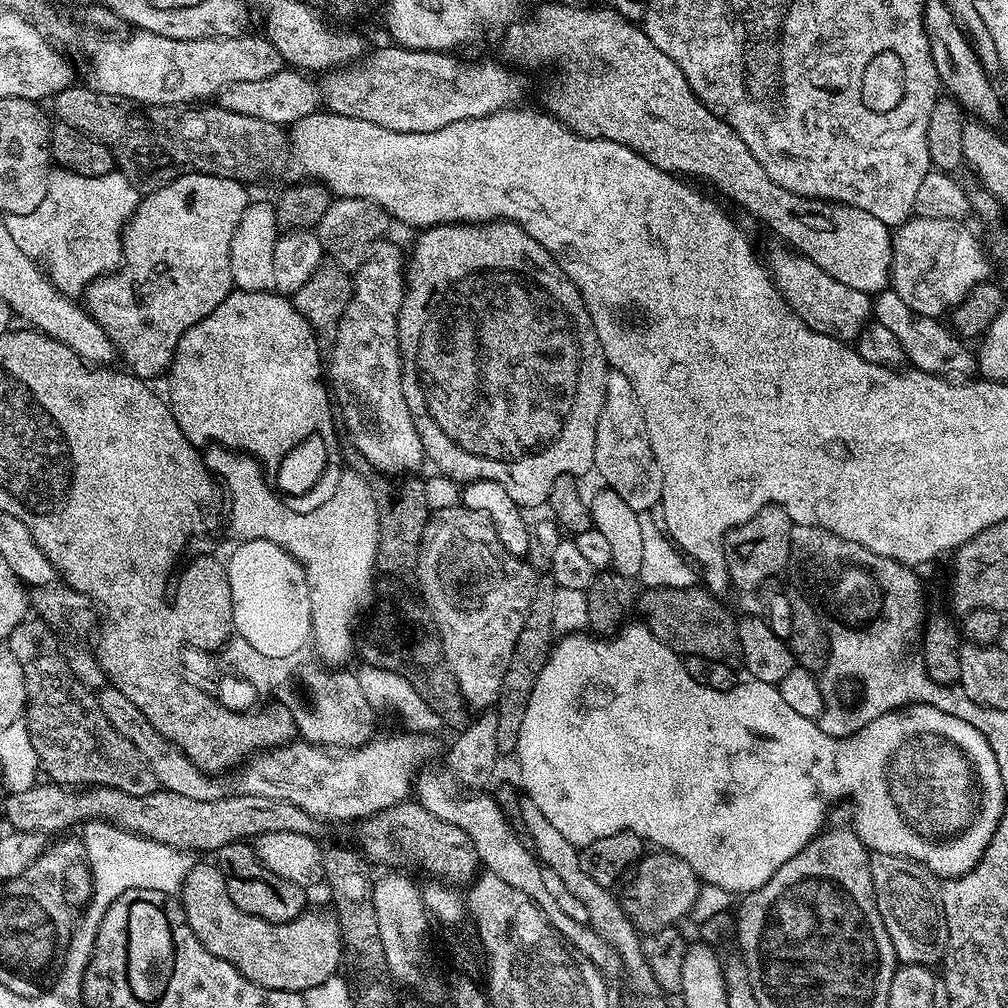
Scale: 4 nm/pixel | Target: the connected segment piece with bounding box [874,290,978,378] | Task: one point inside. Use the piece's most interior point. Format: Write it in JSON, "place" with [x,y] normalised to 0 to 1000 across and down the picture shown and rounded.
{"place":[923,345]}

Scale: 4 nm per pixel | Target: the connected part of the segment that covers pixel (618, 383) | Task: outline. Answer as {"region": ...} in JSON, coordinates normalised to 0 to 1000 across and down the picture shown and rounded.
{"region":[[[606,366],[601,377],[601,395],[594,412],[590,431],[589,460],[591,470],[602,483],[609,486],[621,502],[630,508],[648,507],[657,492],[657,466],[645,443],[640,413],[633,401],[625,377],[611,366]]]}

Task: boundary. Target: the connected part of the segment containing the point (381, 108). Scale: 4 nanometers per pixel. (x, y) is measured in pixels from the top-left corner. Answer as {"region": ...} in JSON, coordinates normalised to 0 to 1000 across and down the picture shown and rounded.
{"region":[[[388,46],[389,48],[377,48],[374,52],[366,51],[364,55],[353,61],[352,63],[346,63],[339,67],[330,67],[316,80],[317,98],[320,106],[324,110],[342,115],[343,117],[355,117],[355,121],[371,121],[371,125],[379,125],[379,129],[391,129],[392,131],[430,131],[438,129],[438,125],[446,125],[446,121],[458,121],[466,117],[478,117],[491,111],[497,111],[498,108],[511,104],[520,95],[520,79],[512,71],[507,71],[503,67],[505,64],[491,63],[488,60],[455,60],[455,55],[448,52],[424,52],[423,50],[411,50],[410,48],[399,48]]]}

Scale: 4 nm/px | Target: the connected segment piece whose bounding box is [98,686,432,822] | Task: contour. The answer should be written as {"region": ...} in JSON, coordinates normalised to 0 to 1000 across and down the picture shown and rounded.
{"region":[[[103,681],[103,684],[98,684],[97,689],[105,716],[109,716],[121,732],[137,740],[137,748],[141,748],[149,760],[156,779],[164,786],[197,792],[200,796],[212,796],[221,790],[237,787],[296,800],[314,814],[355,815],[404,795],[415,767],[422,761],[421,753],[429,746],[429,734],[425,730],[387,730],[383,734],[370,732],[353,742],[333,745],[316,738],[291,736],[281,738],[279,742],[267,742],[249,751],[233,768],[207,768],[196,764],[196,760],[192,760],[192,756],[188,756],[188,752],[185,752],[173,736],[157,728],[157,724],[145,716],[145,708],[141,708],[141,704],[137,704],[137,700],[121,688],[121,685]]]}

